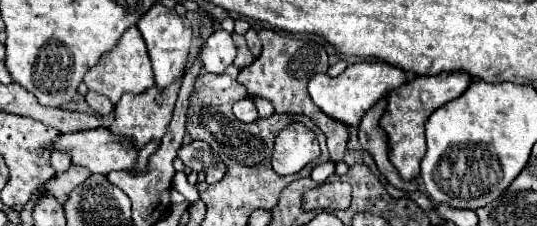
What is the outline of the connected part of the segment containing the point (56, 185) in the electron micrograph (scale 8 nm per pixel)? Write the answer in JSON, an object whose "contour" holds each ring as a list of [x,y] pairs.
{"contour":[[[71,164],[71,168],[67,170],[67,172],[63,172],[63,174],[55,174],[51,180],[47,180],[37,192],[41,192],[41,190],[47,190],[47,192],[51,192],[61,204],[67,200],[67,194],[75,188],[75,186],[79,186],[87,176],[89,176],[91,172],[87,170],[87,168],[81,168],[81,166],[73,166]]]}

